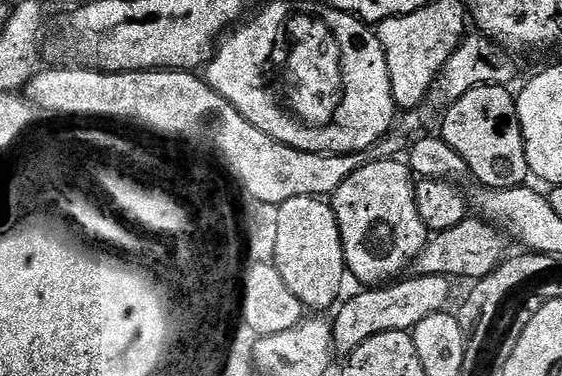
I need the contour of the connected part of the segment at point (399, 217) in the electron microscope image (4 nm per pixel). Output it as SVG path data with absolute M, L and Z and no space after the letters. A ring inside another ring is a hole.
M396 158L363 164L339 185L331 202L341 230L345 266L361 285L396 280L397 270L408 268L423 249L427 232L423 217L419 217L419 205L415 205L415 175L408 162Z

